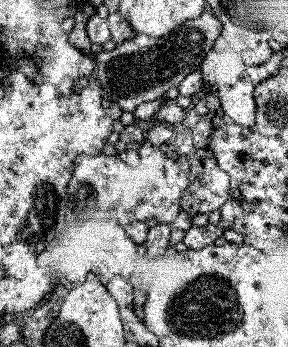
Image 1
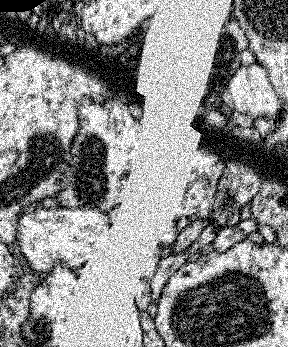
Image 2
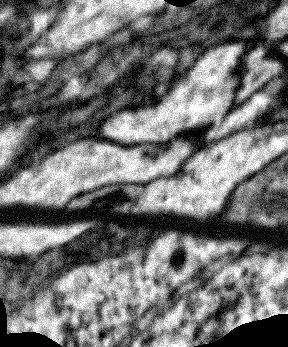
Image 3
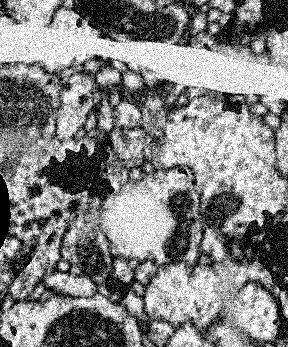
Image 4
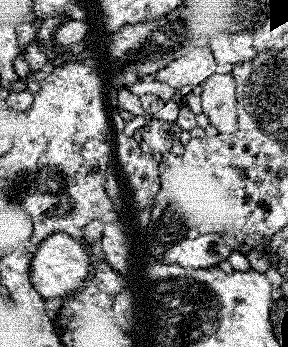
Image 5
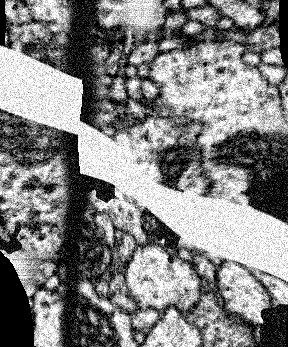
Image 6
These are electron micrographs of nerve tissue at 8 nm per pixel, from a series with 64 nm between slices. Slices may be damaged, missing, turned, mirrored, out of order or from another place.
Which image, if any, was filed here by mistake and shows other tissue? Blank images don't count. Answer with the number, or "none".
3

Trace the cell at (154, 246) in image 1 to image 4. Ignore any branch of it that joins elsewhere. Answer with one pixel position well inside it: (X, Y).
(120, 267)

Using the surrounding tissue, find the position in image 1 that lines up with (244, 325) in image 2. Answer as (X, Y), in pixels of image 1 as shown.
(219, 320)

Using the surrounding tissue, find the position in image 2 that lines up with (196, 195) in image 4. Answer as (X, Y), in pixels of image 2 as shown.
(75, 136)

